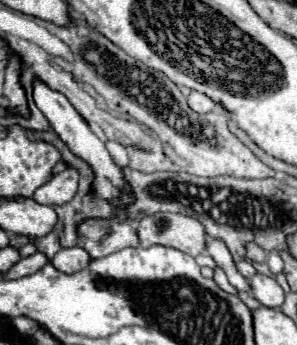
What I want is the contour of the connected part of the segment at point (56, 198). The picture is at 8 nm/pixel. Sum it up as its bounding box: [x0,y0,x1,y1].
[34,168,80,206]

